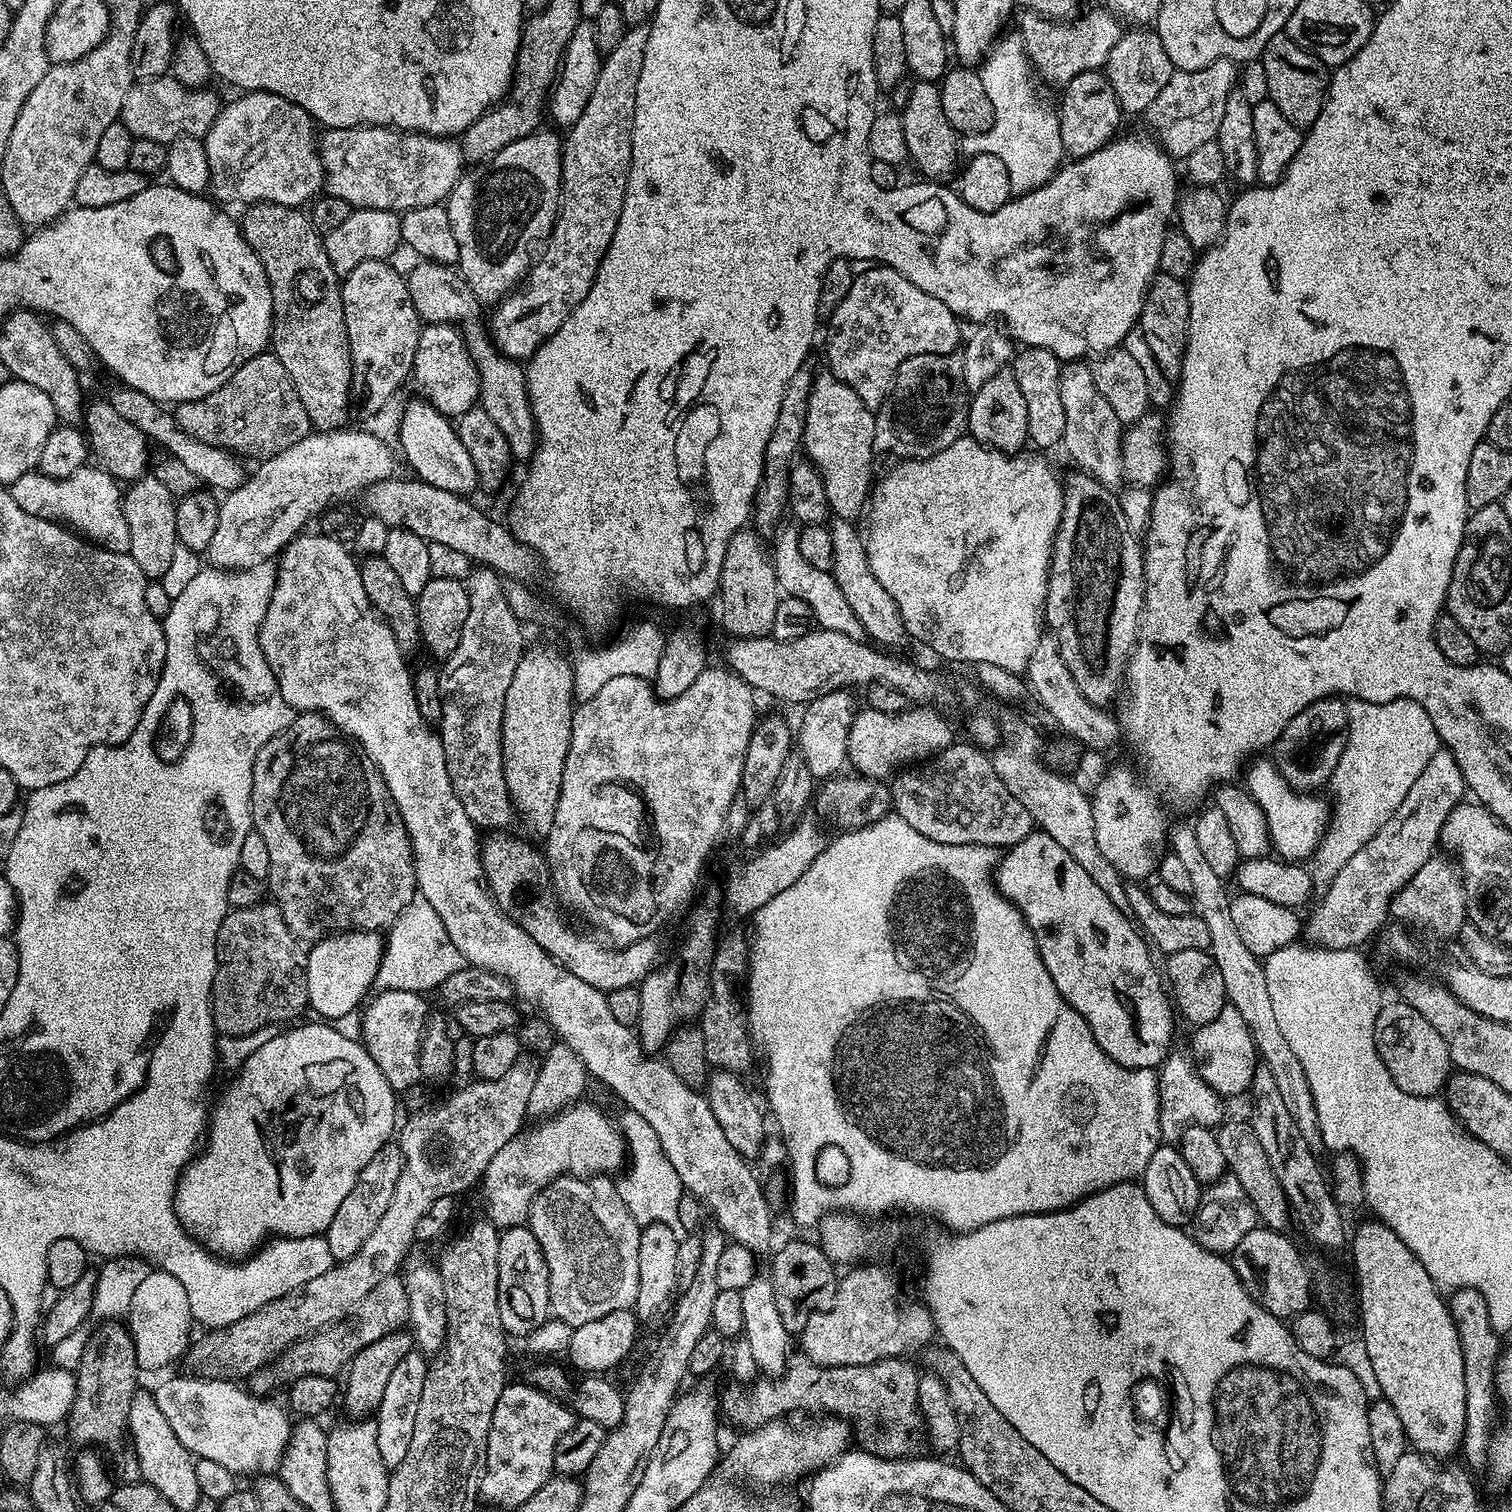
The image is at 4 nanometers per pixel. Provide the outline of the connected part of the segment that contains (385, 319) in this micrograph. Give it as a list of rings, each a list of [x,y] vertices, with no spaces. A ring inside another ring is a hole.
[[[367,260],[343,277],[340,285],[342,310],[352,359],[351,403],[364,416],[376,416],[388,399],[412,375],[414,350],[422,321],[410,298],[405,273],[391,268],[388,260]]]

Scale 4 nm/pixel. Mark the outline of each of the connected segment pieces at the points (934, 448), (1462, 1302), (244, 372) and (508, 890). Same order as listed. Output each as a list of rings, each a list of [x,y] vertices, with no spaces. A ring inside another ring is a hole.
[[[923,356],[904,364],[891,399],[874,413],[874,449],[900,460],[925,460],[965,435],[968,426],[966,382],[958,384],[959,361]]]
[[[1460,1288],[1451,1293],[1450,1311],[1452,1321],[1460,1335],[1462,1346],[1462,1362],[1466,1374],[1466,1426],[1464,1427],[1464,1443],[1462,1453],[1469,1460],[1467,1463],[1487,1465],[1488,1441],[1494,1432],[1492,1415],[1498,1412],[1498,1397],[1496,1395],[1496,1363],[1500,1361],[1502,1351],[1501,1333],[1492,1329],[1488,1303],[1478,1290],[1473,1288]]]
[[[265,350],[240,364],[238,370],[218,386],[218,390],[197,400],[175,405],[176,424],[186,434],[198,438],[198,442],[226,448],[244,458],[277,456],[282,450],[294,446],[294,442],[302,442],[302,438],[313,431],[306,406],[302,406],[298,390],[291,386],[286,366],[282,366],[271,350]],[[276,388],[287,390],[288,408],[276,397]]]
[[[496,832],[485,835],[480,846],[483,881],[491,892],[493,900],[501,909],[510,910],[510,915],[516,924],[522,926],[522,930],[526,930],[526,934],[530,934],[530,938],[534,938],[534,942],[538,942],[538,946],[546,950],[546,954],[550,954],[563,968],[570,970],[574,978],[582,978],[582,982],[594,986],[605,994],[641,985],[648,974],[655,971],[661,963],[660,948],[655,944],[657,941],[649,938],[623,946],[607,946],[608,948],[599,948],[588,940],[576,940],[572,944],[572,932],[568,929],[563,914],[559,912],[561,909],[553,893],[532,892],[535,888],[549,883],[550,873],[545,853],[541,849],[539,852],[534,845],[527,844],[524,840],[508,835],[512,834]],[[524,891],[528,891],[524,901],[516,904],[520,892]]]

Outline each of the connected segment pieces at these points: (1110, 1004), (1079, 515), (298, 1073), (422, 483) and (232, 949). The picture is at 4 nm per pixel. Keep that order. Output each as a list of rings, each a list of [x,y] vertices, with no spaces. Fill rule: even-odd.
[[[1046,832],[1022,838],[1022,842],[1018,842],[1013,848],[1007,849],[999,857],[994,869],[994,883],[999,888],[1001,894],[1007,896],[1012,901],[1012,905],[1024,916],[1029,930],[1036,936],[1036,945],[1046,970],[1050,970],[1050,978],[1054,978],[1054,984],[1058,986],[1062,998],[1068,1000],[1069,1006],[1074,1010],[1078,1010],[1078,1014],[1082,1014],[1082,1018],[1090,1026],[1098,1046],[1102,1046],[1102,1050],[1106,1050],[1106,1054],[1115,1056],[1116,1061],[1127,1068],[1155,1069],[1163,1064],[1164,1060],[1168,1057],[1170,1049],[1173,1047],[1172,1016],[1174,1017],[1174,1004],[1170,999],[1169,993],[1166,991],[1165,985],[1162,983],[1161,969],[1159,972],[1156,969],[1155,962],[1152,961],[1153,949],[1150,947],[1149,941],[1142,935],[1141,929],[1130,919],[1130,916],[1123,913],[1122,910],[1118,910],[1114,903],[1110,902],[1105,891],[1092,878],[1085,876],[1082,867],[1078,866],[1078,862],[1062,846],[1058,846],[1058,843],[1054,842],[1054,839]]]
[[[1086,472],[1073,473],[1064,484],[1064,505],[1052,547],[1044,618],[1047,627],[1052,627],[1051,635],[1062,662],[1066,662],[1066,670],[1078,682],[1078,690],[1092,704],[1108,706],[1125,687],[1128,662],[1140,634],[1140,616],[1144,612],[1144,554],[1137,533],[1130,530],[1126,514],[1122,514],[1119,495]]]
[[[297,1023],[295,1026],[292,1026],[297,1026],[297,1028],[289,1027],[287,1030],[277,1031],[280,1032],[277,1036],[272,1036],[265,1044],[258,1045],[257,1048],[245,1058],[244,1065],[240,1068],[240,1073],[229,1082],[228,1089],[221,1094],[220,1101],[218,1101],[217,1104],[215,1101],[214,1107],[211,1109],[210,1119],[206,1129],[206,1143],[199,1149],[198,1154],[192,1157],[191,1162],[184,1167],[183,1172],[180,1173],[180,1179],[176,1181],[174,1206],[176,1207],[176,1216],[180,1219],[180,1224],[187,1230],[189,1236],[200,1241],[209,1252],[215,1253],[216,1256],[221,1258],[247,1258],[269,1238],[279,1238],[281,1236],[285,1236],[286,1238],[306,1238],[307,1236],[318,1236],[327,1233],[330,1222],[333,1220],[334,1214],[338,1210],[338,1206],[342,1206],[342,1202],[346,1199],[346,1194],[350,1194],[350,1190],[354,1190],[354,1182],[358,1182],[358,1174],[364,1169],[366,1162],[370,1162],[370,1158],[374,1158],[374,1154],[378,1154],[378,1150],[382,1150],[382,1146],[389,1143],[389,1141],[393,1139],[394,1133],[397,1131],[396,1100],[398,1100],[398,1093],[392,1089],[390,1082],[386,1082],[386,1074],[382,1074],[382,1070],[378,1070],[374,1058],[370,1058],[370,1054],[364,1048],[363,1043],[361,1043],[360,1040],[351,1040],[342,1034],[338,1034],[338,1030],[331,1023],[316,1023],[320,1024]]]
[[[411,479],[383,480],[364,489],[362,499],[369,514],[377,516],[384,523],[385,529],[410,530],[429,544],[442,544],[461,551],[469,560],[495,570],[501,577],[529,586],[535,585],[540,572],[542,576],[541,557],[536,555],[534,549],[516,539],[507,523],[499,524],[498,521],[491,520],[486,513],[479,512],[471,504],[471,499],[450,490],[442,490],[427,479]]]
[[[275,902],[229,911],[218,930],[216,962],[212,1021],[221,1037],[252,1036],[271,1024],[284,1026],[308,1008],[306,952],[286,926],[282,910]]]

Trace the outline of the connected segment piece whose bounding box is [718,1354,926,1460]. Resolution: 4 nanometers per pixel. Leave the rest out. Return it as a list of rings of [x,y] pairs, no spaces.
[[[803,1354],[789,1355],[788,1364],[784,1371],[775,1378],[760,1378],[751,1386],[743,1383],[732,1382],[728,1389],[718,1396],[718,1408],[732,1424],[737,1424],[740,1430],[761,1428],[771,1420],[779,1420],[786,1413],[783,1412],[812,1412],[817,1408],[817,1413],[827,1414],[832,1418],[848,1421],[852,1434],[857,1444],[863,1451],[880,1456],[884,1460],[899,1460],[911,1457],[920,1448],[920,1436],[925,1435],[926,1421],[920,1410],[918,1402],[918,1384],[921,1373],[908,1358],[889,1358],[879,1360],[866,1366],[834,1366],[821,1368]]]

